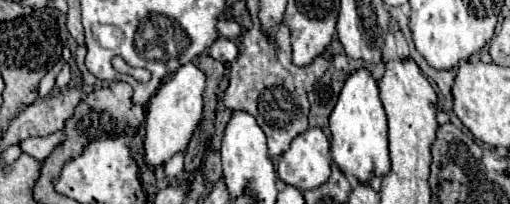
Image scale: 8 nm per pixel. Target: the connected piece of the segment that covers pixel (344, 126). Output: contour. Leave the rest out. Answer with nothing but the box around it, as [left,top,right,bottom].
[330,68,390,182]

